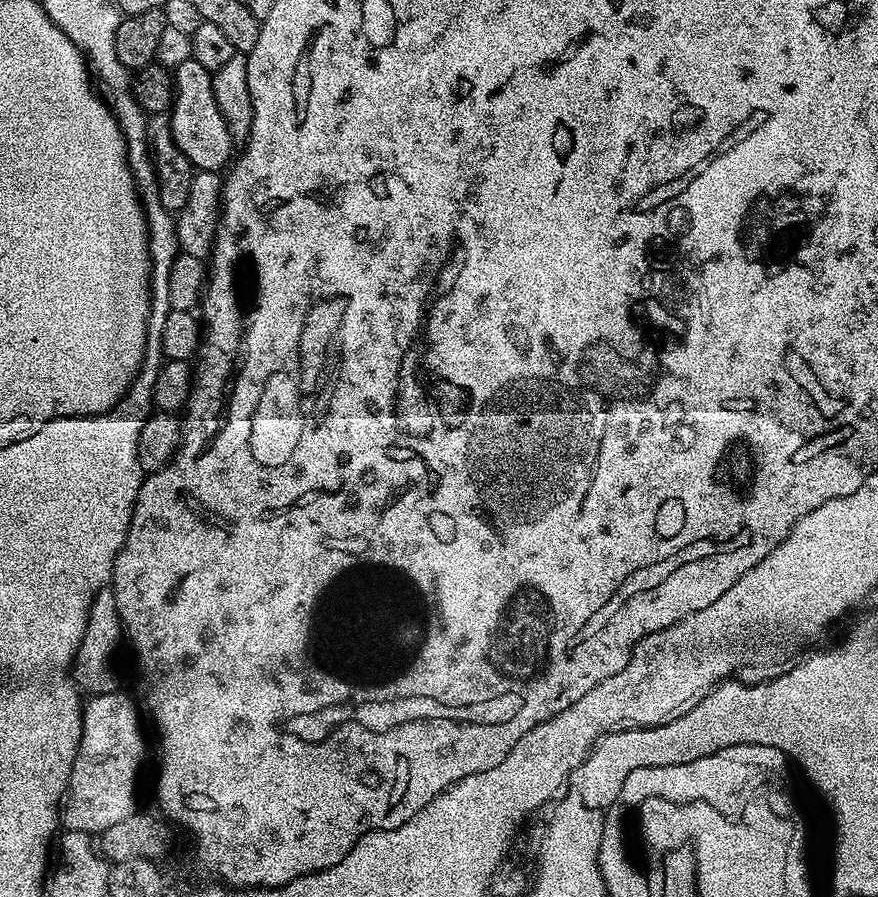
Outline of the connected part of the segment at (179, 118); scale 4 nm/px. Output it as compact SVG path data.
M194 59L182 62L174 70L174 99L170 115L173 141L178 151L192 164L193 169L201 172L220 172L229 167L233 159L234 145L230 130L214 98L212 73Z

